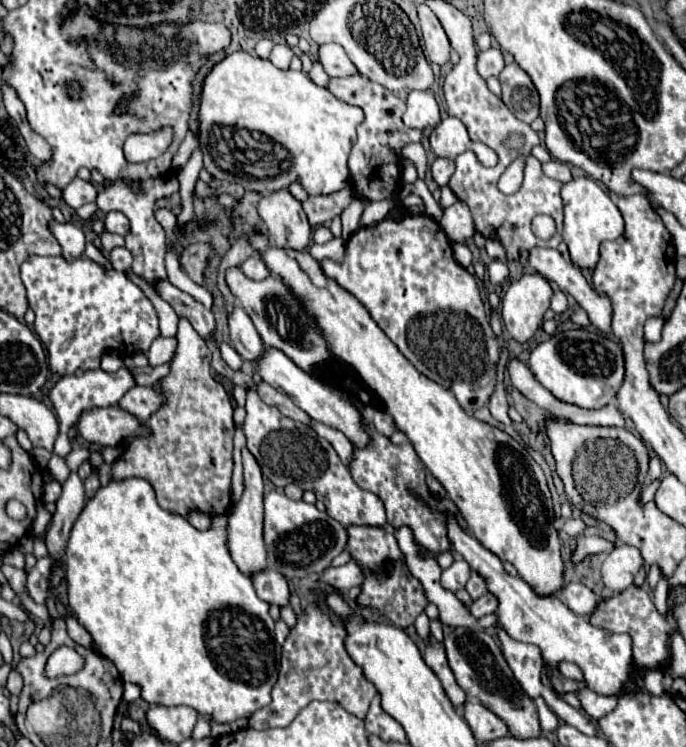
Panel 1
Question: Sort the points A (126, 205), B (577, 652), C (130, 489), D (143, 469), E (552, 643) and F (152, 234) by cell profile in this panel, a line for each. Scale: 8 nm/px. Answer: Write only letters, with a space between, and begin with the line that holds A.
A F
B E
C
D

